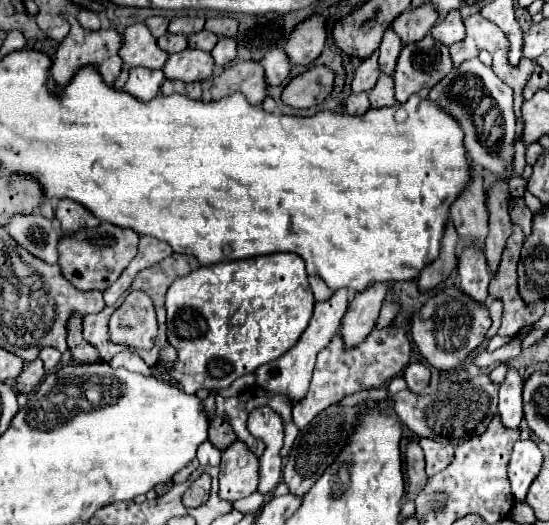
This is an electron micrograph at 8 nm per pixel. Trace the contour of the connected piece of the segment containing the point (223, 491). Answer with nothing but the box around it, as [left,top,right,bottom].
[220,440,258,502]

